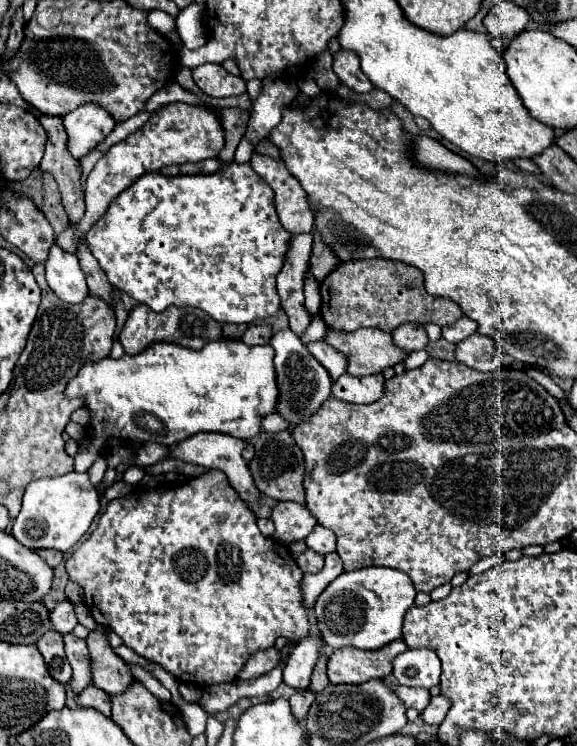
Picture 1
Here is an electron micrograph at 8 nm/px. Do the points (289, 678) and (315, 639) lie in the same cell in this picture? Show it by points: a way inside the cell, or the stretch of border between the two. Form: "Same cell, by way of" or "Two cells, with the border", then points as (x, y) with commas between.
Same cell, by way of (297, 673)

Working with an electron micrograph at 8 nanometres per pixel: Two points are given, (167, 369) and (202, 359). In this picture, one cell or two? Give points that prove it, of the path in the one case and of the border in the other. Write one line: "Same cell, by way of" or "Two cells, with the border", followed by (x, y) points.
Same cell, by way of (184, 372)

